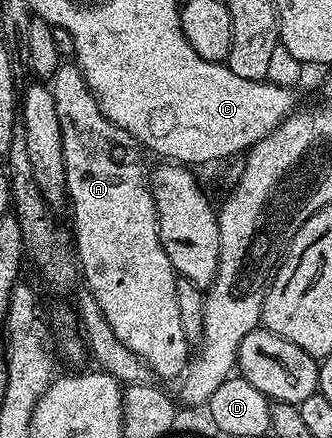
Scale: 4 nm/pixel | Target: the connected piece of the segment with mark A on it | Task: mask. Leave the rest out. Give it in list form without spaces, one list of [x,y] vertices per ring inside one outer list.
[[[59,63],[48,87],[52,98],[56,98],[56,114],[60,114],[62,123],[66,194],[70,216],[74,219],[72,244],[80,261],[85,287],[96,298],[100,310],[104,310],[108,326],[116,330],[116,338],[120,338],[128,350],[136,353],[153,370],[159,381],[170,380],[173,376],[174,379],[181,377],[192,355],[192,346],[184,338],[184,329],[180,323],[180,306],[176,303],[179,279],[160,242],[156,202],[150,193],[147,173],[142,173],[138,164],[121,164],[114,160],[110,153],[110,140],[102,133],[111,131],[112,125],[100,110],[77,63]]]

